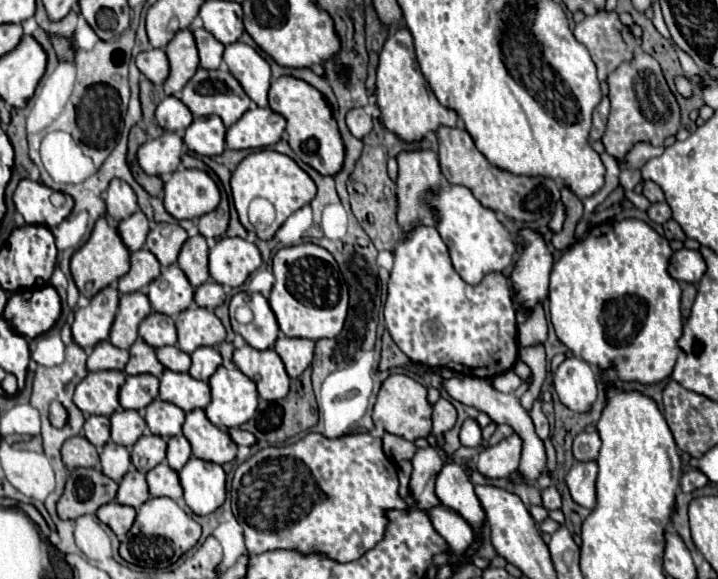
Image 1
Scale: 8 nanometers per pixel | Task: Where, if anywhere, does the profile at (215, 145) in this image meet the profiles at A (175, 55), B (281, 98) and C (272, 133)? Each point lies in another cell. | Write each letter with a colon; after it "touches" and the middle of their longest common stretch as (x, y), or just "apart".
A: apart
B: apart
C: touches (225, 137)

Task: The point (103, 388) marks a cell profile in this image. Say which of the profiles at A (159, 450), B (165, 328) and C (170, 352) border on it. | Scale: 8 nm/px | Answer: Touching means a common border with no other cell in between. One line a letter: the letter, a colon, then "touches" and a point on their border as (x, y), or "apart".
A: apart
B: apart
C: apart

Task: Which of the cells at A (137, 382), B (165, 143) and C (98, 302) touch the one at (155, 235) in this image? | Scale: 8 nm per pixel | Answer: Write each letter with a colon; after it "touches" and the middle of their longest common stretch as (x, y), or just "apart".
A: apart
B: apart
C: apart

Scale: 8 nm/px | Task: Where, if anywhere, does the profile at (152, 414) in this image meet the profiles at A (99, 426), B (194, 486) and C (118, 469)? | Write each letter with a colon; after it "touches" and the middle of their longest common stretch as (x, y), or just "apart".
A: apart
B: apart
C: apart

